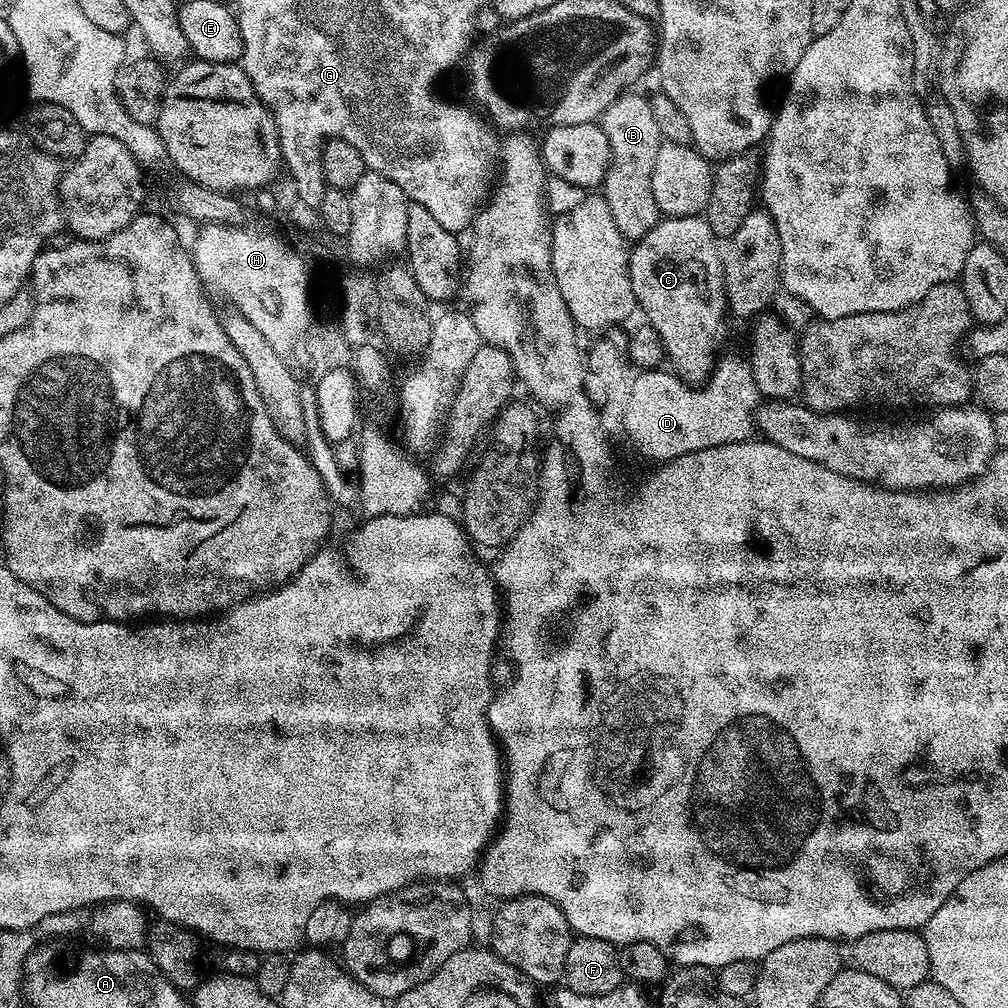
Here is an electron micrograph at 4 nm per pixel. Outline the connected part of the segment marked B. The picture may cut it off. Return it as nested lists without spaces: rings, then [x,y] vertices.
[[[629,95],[617,97],[600,116],[598,123],[603,128],[612,151],[612,161],[608,163],[608,172],[604,176],[602,195],[610,206],[625,241],[635,242],[650,234],[650,230],[654,230],[654,226],[662,219],[658,202],[654,200],[652,185],[662,137],[652,100],[649,97]]]

